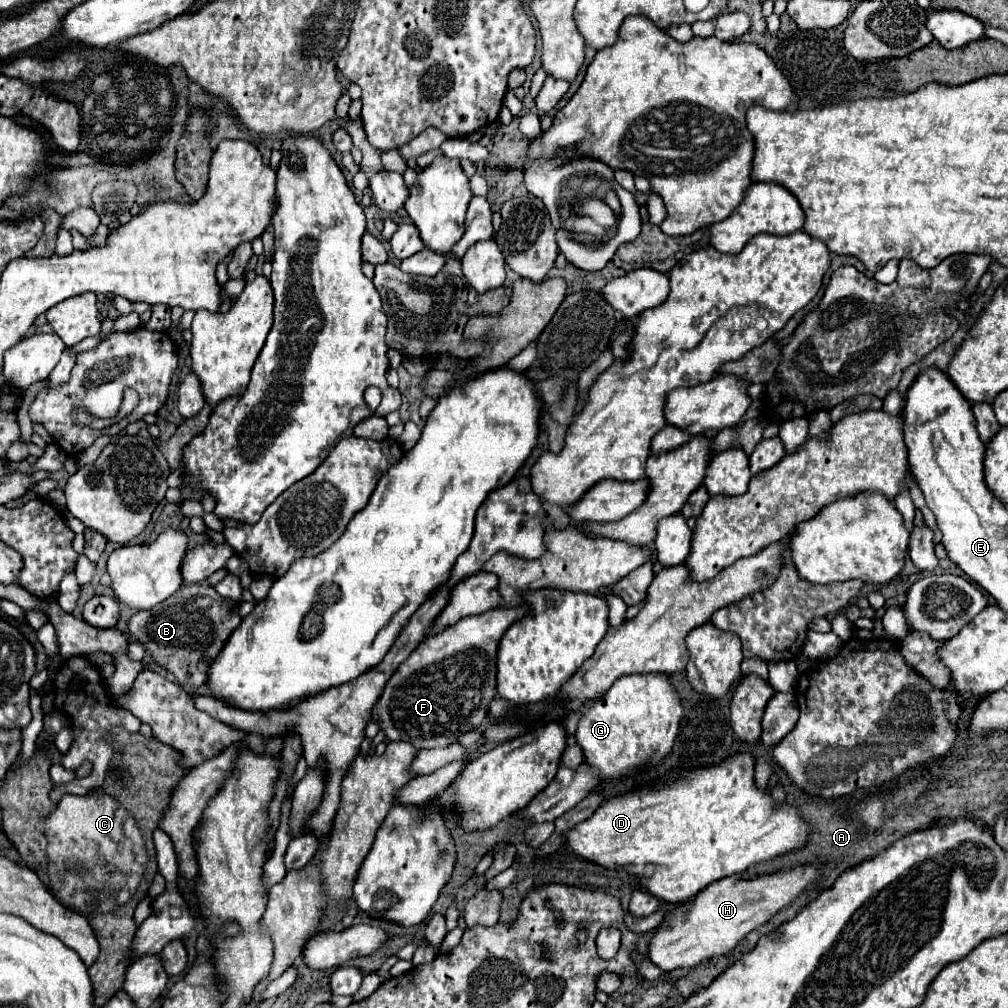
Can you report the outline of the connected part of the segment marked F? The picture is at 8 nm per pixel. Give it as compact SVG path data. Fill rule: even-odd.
M525 607L517 609L491 609L479 617L465 617L459 623L447 627L443 633L437 633L425 639L407 661L399 665L399 669L389 679L383 695L373 707L373 717L383 727L385 735L391 741L409 741L417 749L433 749L433 747L447 747L457 743L457 735L471 731L471 727L479 727L485 723L487 707L495 697L495 659L497 659L497 645L503 637L505 629L525 615Z

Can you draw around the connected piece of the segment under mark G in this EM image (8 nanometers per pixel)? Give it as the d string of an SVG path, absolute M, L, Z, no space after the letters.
M625 675L613 683L601 701L583 713L577 725L577 743L585 753L585 761L599 769L603 781L619 779L625 771L639 769L651 759L661 761L673 747L681 717L681 697L669 683L669 675Z

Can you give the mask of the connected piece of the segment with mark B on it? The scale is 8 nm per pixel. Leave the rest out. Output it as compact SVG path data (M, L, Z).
M181 585L177 595L165 599L149 611L139 611L129 621L131 637L143 643L151 659L165 667L181 685L203 685L213 659L225 647L229 635L239 627L239 603L217 595L217 591L203 585Z

